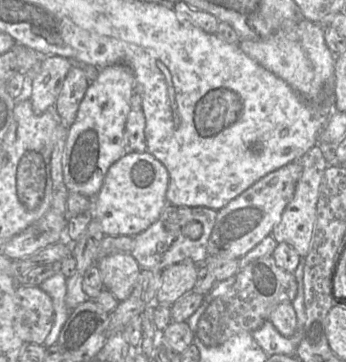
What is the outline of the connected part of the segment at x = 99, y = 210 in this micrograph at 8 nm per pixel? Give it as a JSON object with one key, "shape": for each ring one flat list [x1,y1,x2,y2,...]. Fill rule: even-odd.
{"shape":[[149,152,125,153,113,163,103,184,92,199,92,218,99,221,109,236,136,236,156,222,167,205,169,174,165,166]]}

